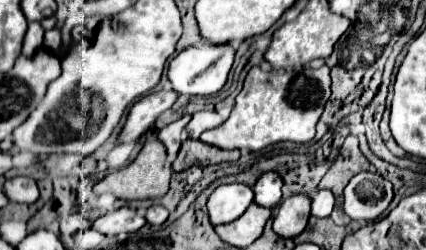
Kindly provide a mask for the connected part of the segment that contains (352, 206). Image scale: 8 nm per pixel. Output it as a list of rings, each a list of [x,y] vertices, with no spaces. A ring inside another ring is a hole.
[[[358,173],[344,189],[344,213],[350,219],[374,221],[390,205],[394,193],[392,183],[378,173]]]

